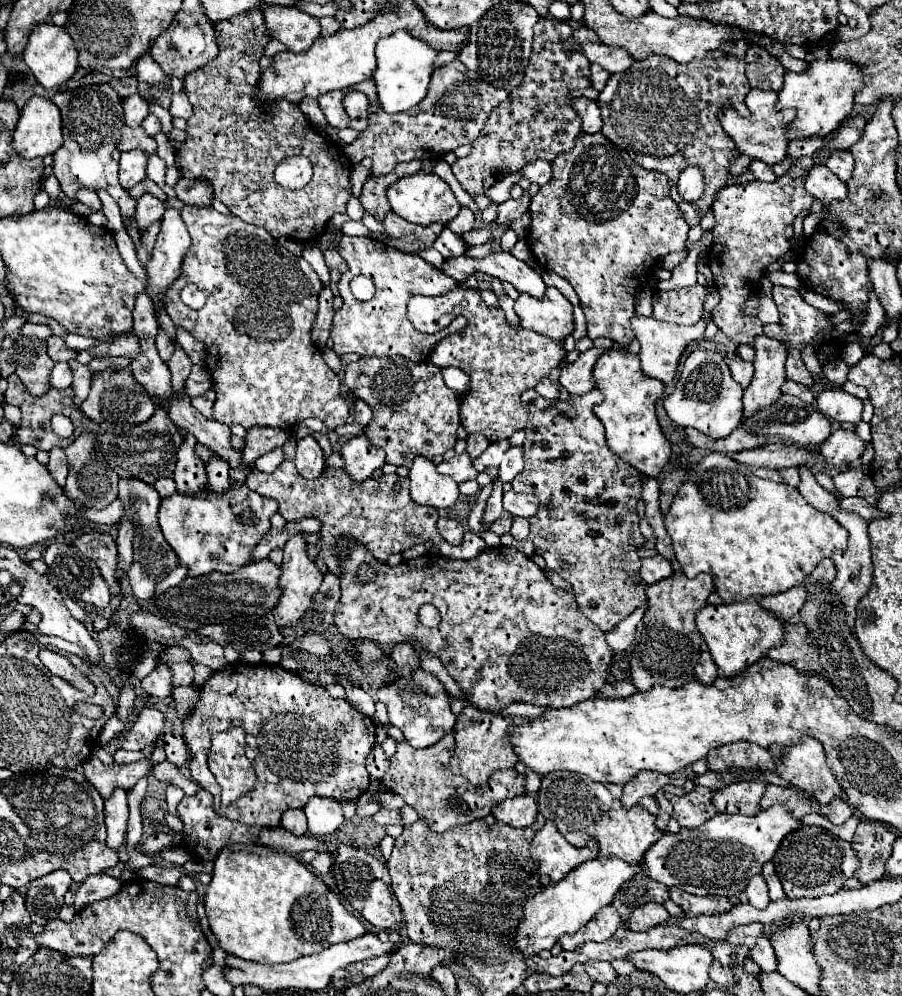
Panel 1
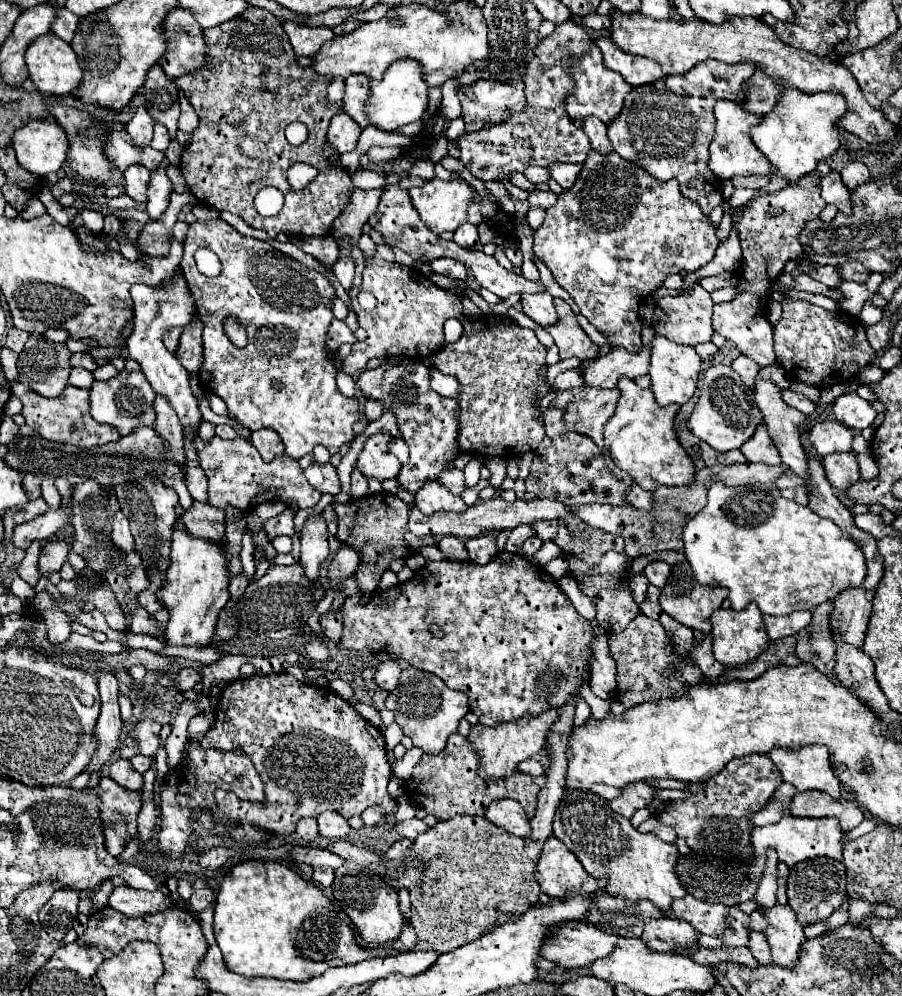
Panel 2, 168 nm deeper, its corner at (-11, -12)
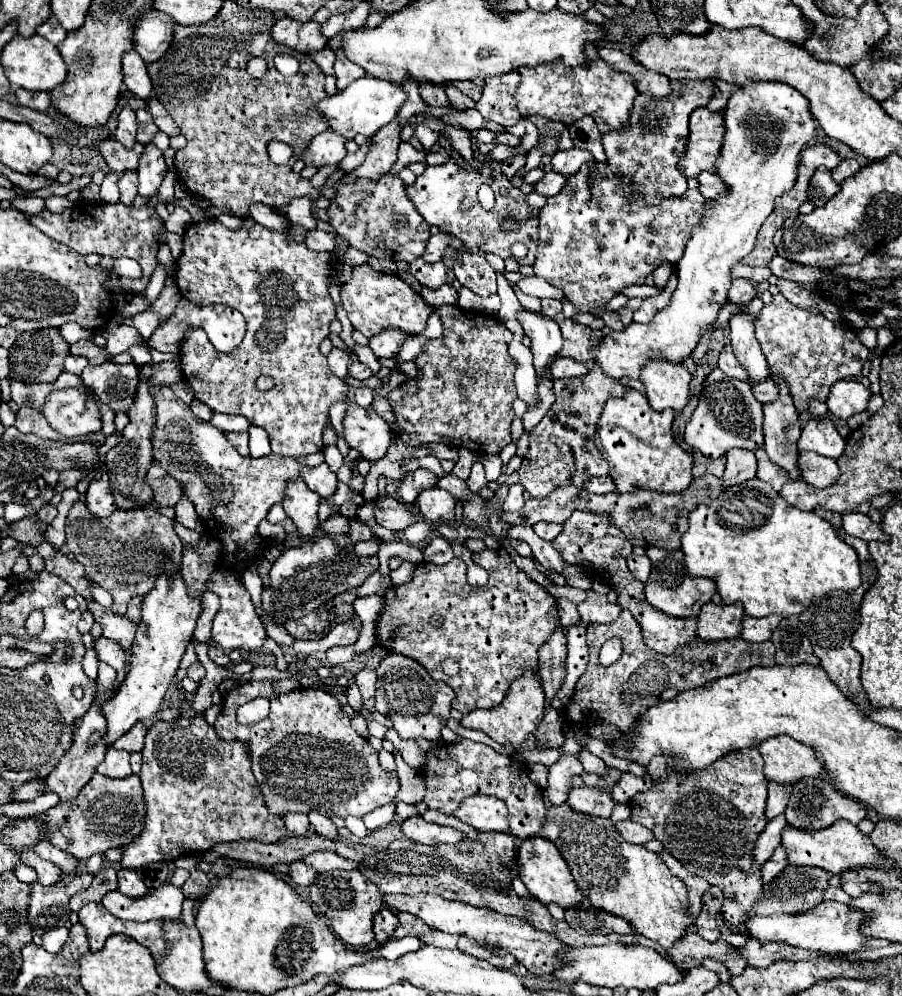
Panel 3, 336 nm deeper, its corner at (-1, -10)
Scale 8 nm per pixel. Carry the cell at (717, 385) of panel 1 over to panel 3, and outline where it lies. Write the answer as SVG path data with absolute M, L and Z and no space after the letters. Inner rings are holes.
M720 368L712 370L704 380L704 388L700 392L700 402L686 424L684 442L700 450L708 458L720 458L730 448L746 448L756 452L764 444L762 436L762 404L754 400L750 384L742 380L732 380Z

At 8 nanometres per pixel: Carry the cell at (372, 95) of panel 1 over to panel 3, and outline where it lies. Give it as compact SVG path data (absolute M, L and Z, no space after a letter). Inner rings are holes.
M328 128L310 142L310 146L302 154L302 160L306 166L316 166L316 168L326 164L338 164L346 156L344 142L346 138Z

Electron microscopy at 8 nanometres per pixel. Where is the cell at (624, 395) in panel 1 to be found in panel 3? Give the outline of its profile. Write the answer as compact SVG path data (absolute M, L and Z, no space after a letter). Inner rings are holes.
M628 390L622 398L610 398L602 410L596 428L596 442L610 466L610 476L616 494L632 494L634 488L654 492L682 492L692 482L692 454L682 450L672 436L674 412L656 412L650 408L646 396Z

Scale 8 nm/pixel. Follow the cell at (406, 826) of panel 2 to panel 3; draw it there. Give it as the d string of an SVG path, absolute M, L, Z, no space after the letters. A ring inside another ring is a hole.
M424 818L404 820L400 828L406 838L418 844L458 844L458 840L464 840L464 832L426 822Z

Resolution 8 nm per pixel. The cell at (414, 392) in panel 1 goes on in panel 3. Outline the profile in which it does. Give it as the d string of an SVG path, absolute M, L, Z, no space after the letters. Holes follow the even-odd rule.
M352 360L352 364L350 364L350 376L352 376L354 380L370 378L370 376L372 376L372 370L370 370L368 366L364 366L362 362L358 362L358 360Z

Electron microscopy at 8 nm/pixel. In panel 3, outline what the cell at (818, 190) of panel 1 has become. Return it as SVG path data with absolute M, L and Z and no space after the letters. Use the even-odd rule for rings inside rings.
M824 166L816 168L808 186L808 202L814 206L824 206L832 196L836 196L836 192L840 192L840 184L832 178L830 170Z

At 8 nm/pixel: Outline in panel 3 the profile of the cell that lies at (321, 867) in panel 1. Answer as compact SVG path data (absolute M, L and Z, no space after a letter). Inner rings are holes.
M296 860L292 864L288 864L290 868L290 878L294 880L294 884L300 884L300 886L310 886L316 878L316 870L314 868L308 868L302 860Z

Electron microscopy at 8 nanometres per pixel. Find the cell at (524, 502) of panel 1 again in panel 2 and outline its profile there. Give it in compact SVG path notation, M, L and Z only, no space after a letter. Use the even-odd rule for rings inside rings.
M534 522L534 532L542 538L542 540L552 540L556 536L556 522Z

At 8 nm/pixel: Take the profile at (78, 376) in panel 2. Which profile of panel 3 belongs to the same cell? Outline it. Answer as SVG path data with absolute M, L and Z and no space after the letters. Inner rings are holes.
M68 356L64 362L64 370L72 372L72 374L82 374L82 370L88 366L88 360L84 360L82 356Z

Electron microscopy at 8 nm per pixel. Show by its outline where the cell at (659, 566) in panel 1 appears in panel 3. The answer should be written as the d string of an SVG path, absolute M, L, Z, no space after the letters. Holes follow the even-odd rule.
M630 554L626 562L628 562L628 568L630 568L630 572L634 574L636 580L640 580L640 582L648 580L648 574L650 574L650 560L648 560L648 556Z

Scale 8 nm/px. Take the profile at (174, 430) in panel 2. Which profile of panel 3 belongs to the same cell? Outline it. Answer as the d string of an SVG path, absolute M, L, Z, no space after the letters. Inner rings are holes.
M152 464L148 468L146 480L154 490L154 502L158 506L176 506L176 502L182 498L180 484L174 478L170 478L158 464Z

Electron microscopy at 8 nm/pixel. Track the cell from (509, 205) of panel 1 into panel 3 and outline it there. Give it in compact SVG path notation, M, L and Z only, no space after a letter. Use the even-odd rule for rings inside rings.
M546 172L536 184L534 190L544 196L556 196L566 184L566 176L560 176L558 172Z

